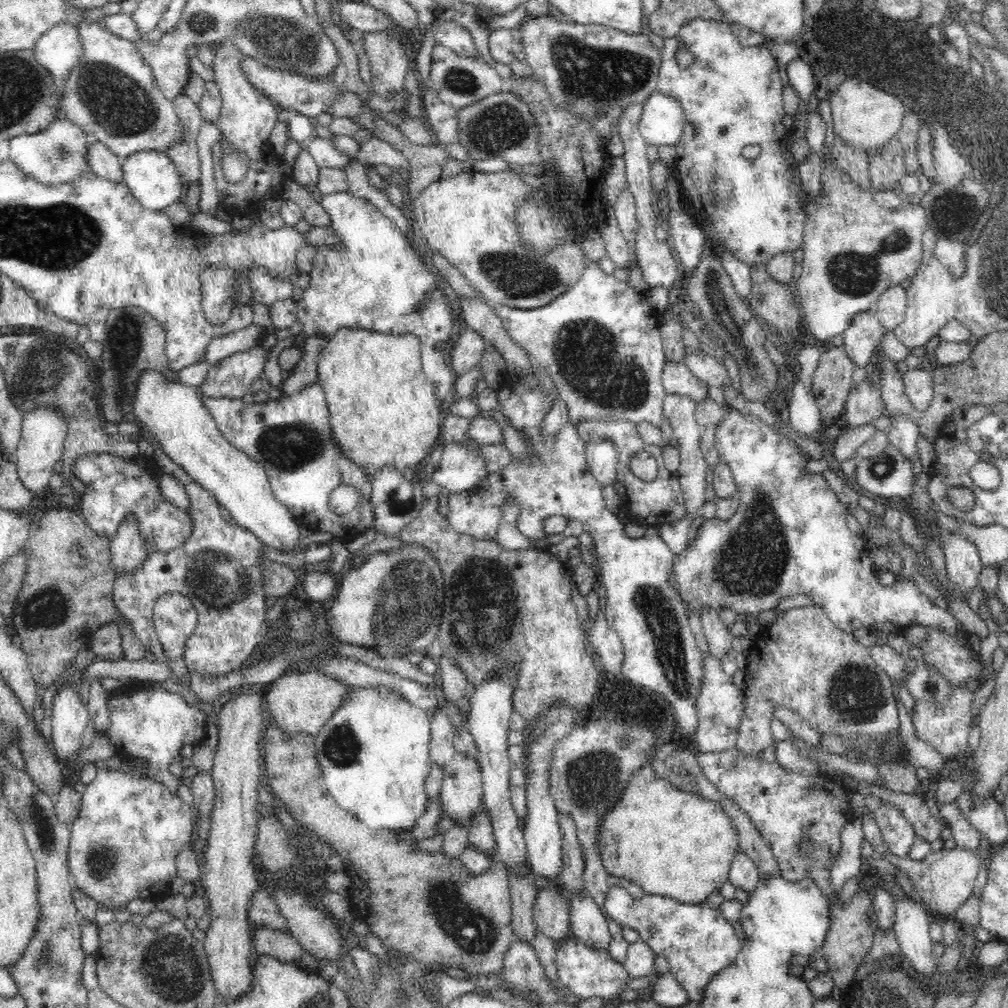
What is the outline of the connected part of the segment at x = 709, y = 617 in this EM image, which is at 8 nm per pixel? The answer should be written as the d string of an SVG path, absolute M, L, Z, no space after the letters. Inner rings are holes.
M702 610L700 621L704 627L703 632L708 642L709 652L713 656L723 660L730 654L735 654L732 648L735 636L731 633L730 628L721 622L716 610Z

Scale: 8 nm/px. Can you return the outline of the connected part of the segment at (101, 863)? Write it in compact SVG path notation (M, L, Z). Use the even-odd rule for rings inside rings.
M98 769L96 778L85 785L78 816L69 824L71 836L67 861L76 888L104 909L114 912L124 910L133 898L154 902L167 898L168 890L177 878L176 856L194 842L196 814L194 806L186 805L162 782L148 777L142 779L123 770Z

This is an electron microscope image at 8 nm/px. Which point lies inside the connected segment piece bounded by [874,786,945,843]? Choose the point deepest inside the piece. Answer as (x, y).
(912, 806)

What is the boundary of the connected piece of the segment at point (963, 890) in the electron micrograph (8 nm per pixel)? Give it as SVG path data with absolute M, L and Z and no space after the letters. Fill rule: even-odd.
M985 844L976 849L966 850L958 845L952 849L942 849L932 851L924 860L914 860L912 858L898 858L897 856L888 856L888 860L894 866L908 874L914 885L914 894L922 896L922 902L926 902L934 912L940 912L944 915L951 915L956 912L970 896L974 895L974 886L978 880L982 856L986 856L986 851L991 848Z

